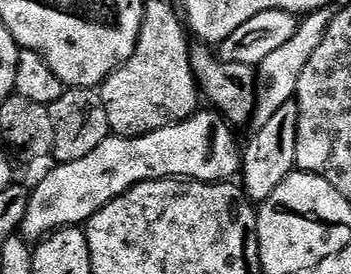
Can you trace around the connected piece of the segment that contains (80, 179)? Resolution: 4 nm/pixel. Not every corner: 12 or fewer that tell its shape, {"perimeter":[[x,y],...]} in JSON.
{"perimeter":[[210,108],[105,138],[30,192],[21,237],[82,226],[158,178],[229,182],[235,127]]}

